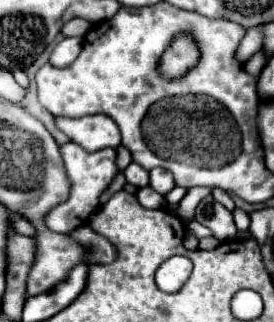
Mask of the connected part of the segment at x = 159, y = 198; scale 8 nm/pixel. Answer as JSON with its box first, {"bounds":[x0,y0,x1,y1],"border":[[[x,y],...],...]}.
{"bounds":[136,186,166,209],"border":[[[150,186],[137,190],[136,193],[139,203],[149,209],[159,209],[166,205],[164,196],[154,191]]]}

